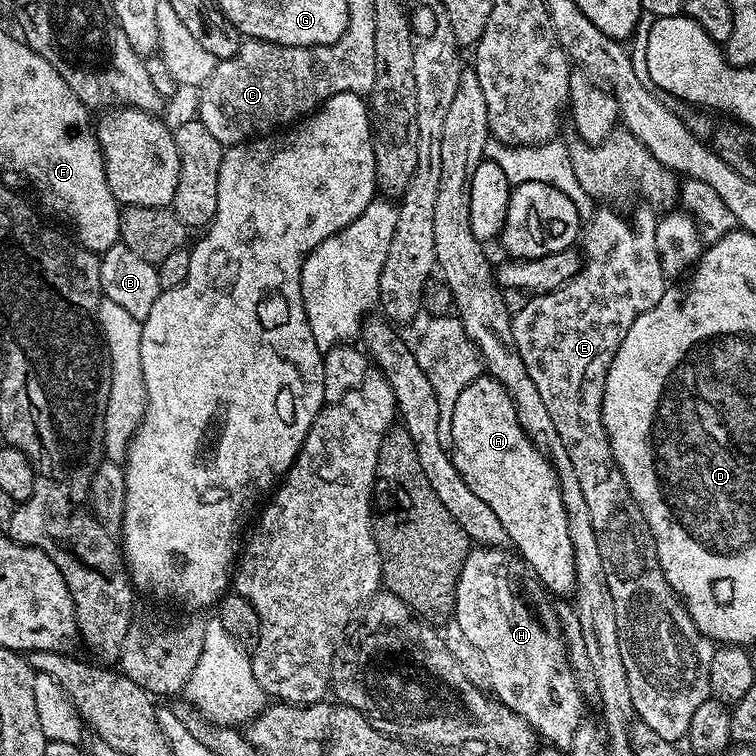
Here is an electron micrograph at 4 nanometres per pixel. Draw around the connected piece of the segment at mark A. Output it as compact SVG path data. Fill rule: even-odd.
M482 374L454 402L452 419L452 442L450 455L458 474L494 510L502 530L506 530L511 547L521 560L532 570L533 576L544 585L553 597L568 598L575 593L576 575L574 574L574 546L570 546L570 526L566 522L566 506L562 506L562 490L556 477L552 461L533 444L532 439L522 430L518 414L506 386L493 376Z

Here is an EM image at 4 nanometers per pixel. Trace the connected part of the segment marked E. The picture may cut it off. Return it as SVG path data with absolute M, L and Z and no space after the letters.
M597 207L583 225L583 260L578 274L558 290L533 295L526 306L522 306L520 313L512 317L512 333L518 354L526 364L526 374L534 378L534 386L538 386L538 394L542 394L542 403L546 405L546 411L550 413L550 419L558 430L558 438L562 438L562 446L566 446L566 454L570 454L574 474L578 474L578 482L582 482L582 495L586 498L590 522L594 526L594 538L598 538L598 550L602 554L602 570L606 570L610 598L614 598L614 614L618 618L618 646L622 646L626 682L630 682L632 711L639 723L650 726L658 738L680 742L688 735L694 710L698 710L698 706L709 699L710 662L714 644L700 633L694 618L690 618L686 606L666 582L650 526L638 502L634 502L634 494L630 494L630 486L626 486L626 478L618 462L614 462L614 454L610 450L602 422L602 394L610 362L614 362L614 354L618 354L618 346L626 330L634 326L634 318L658 306L658 298L662 298L666 287L666 277L658 262L658 246L654 246L657 217L651 216L647 207L640 208L636 212L636 221L631 224L612 208L615 207Z

